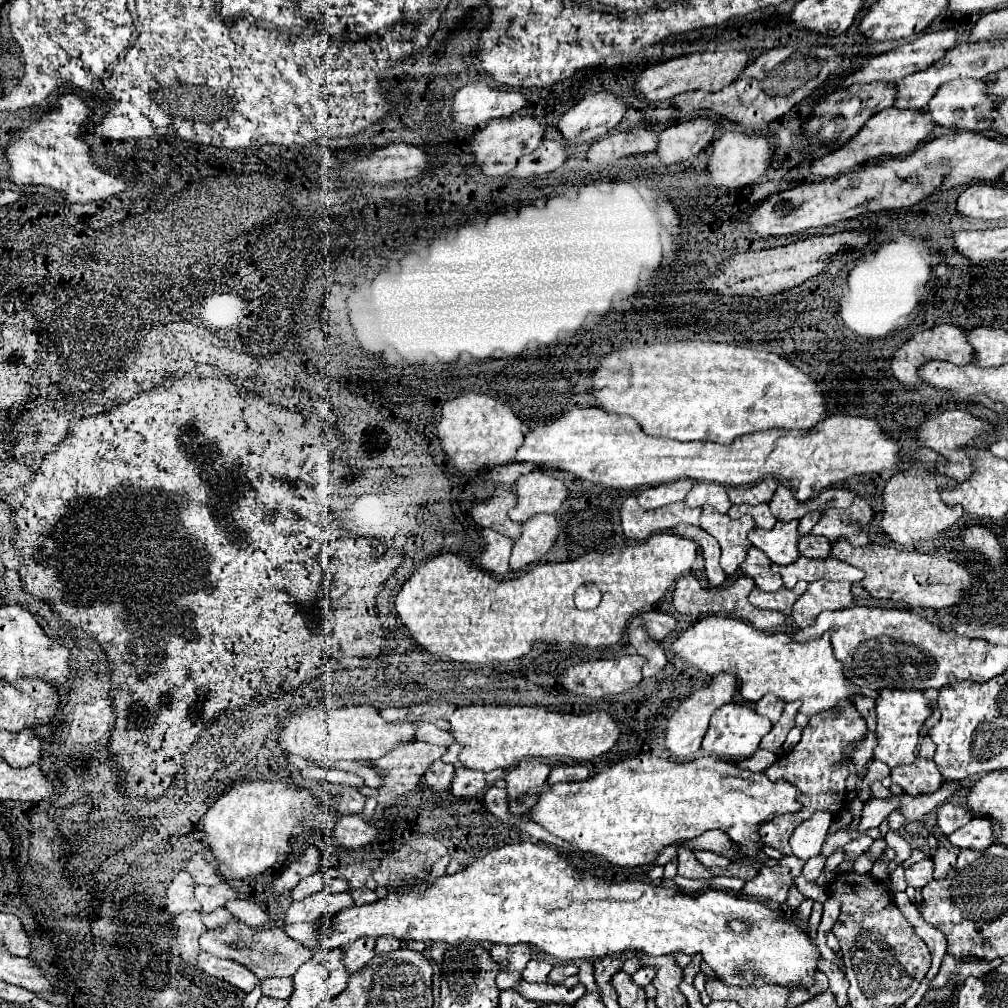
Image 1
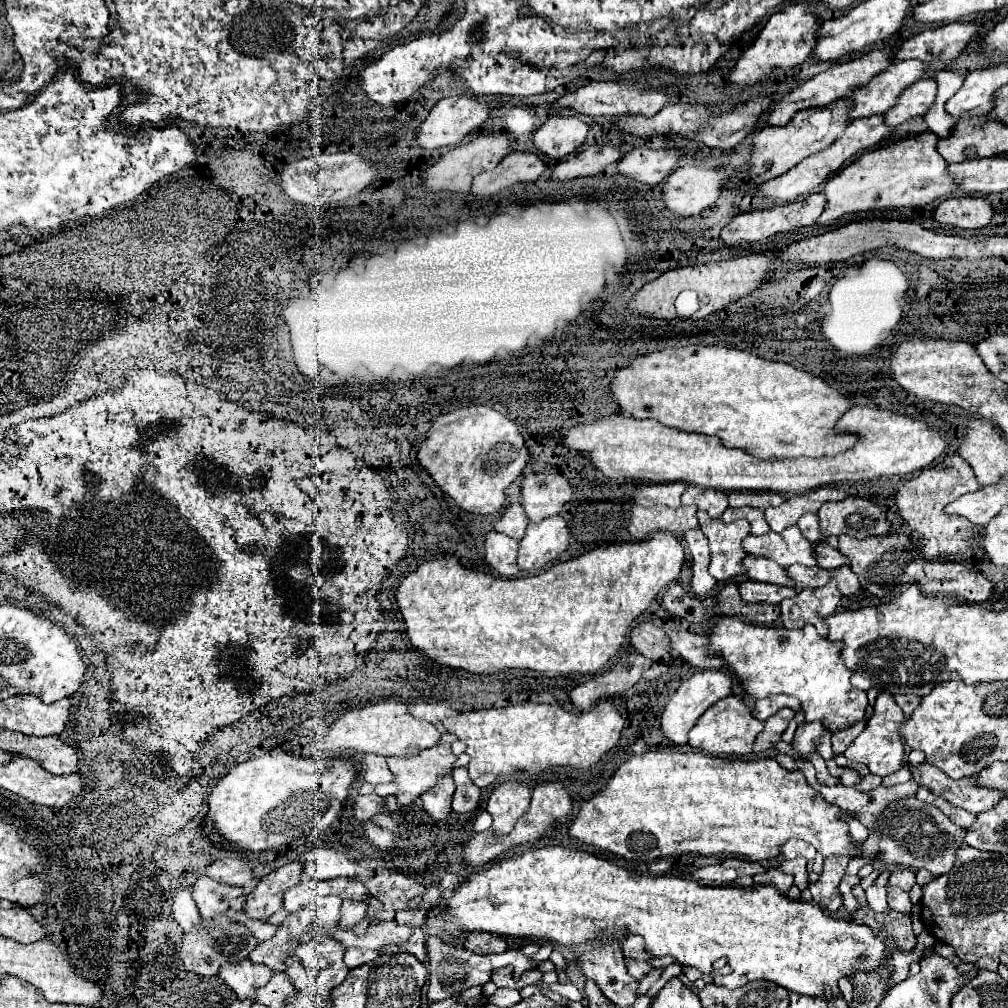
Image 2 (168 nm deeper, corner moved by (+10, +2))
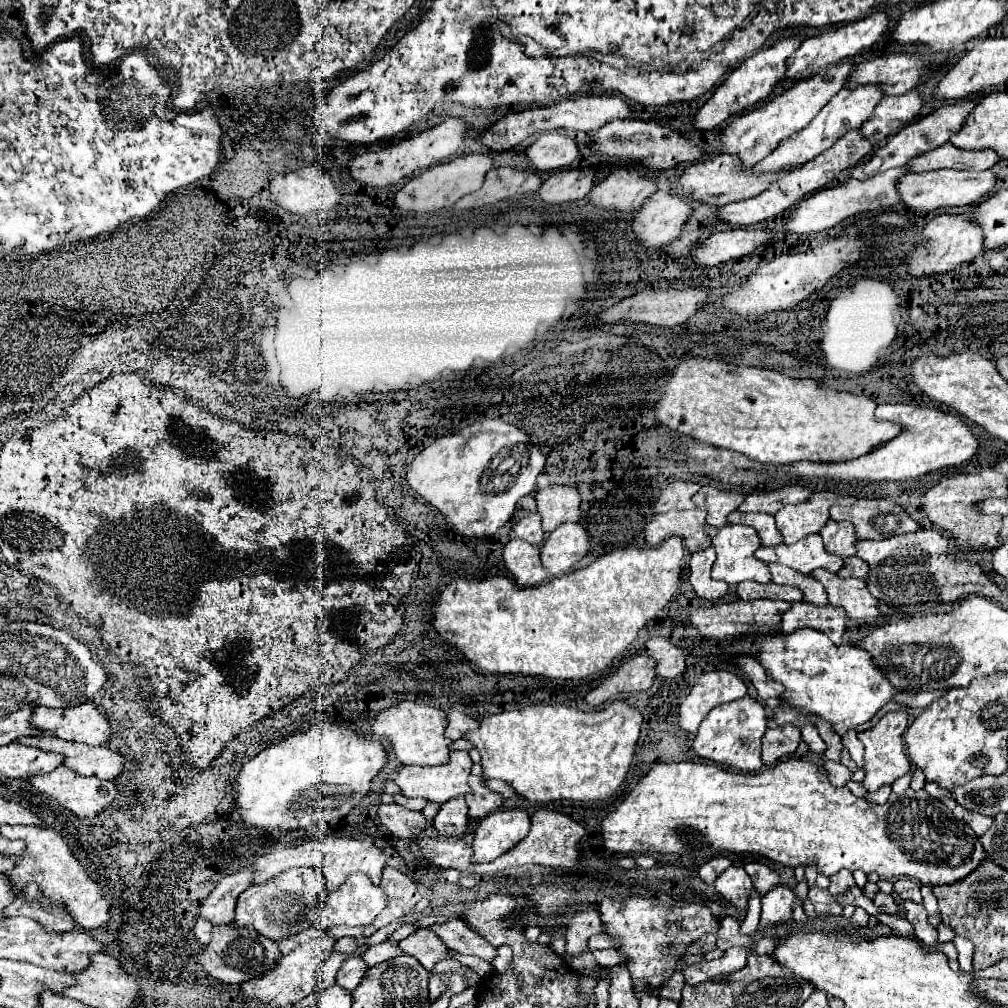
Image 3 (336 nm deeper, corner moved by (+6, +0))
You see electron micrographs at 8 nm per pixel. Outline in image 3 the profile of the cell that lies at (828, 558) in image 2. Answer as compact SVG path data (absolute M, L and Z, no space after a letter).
M856 556L844 558L844 566L838 572L840 578L866 578L868 576L868 564Z

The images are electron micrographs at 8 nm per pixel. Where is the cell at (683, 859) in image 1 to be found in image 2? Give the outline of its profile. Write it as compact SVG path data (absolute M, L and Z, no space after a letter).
M720 864L698 868L698 870L692 872L692 876L698 882L716 882L716 884L724 884L724 886L734 884L734 880L738 878L738 874L736 874L734 868L724 868Z

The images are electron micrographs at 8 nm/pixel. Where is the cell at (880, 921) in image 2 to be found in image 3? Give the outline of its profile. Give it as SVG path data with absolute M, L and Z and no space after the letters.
M878 892L878 894L874 896L874 904L876 904L876 908L878 908L880 912L892 914L892 916L902 916L902 918L906 916L904 908L902 908L900 904L896 904L896 900L894 900L892 896L884 894L884 892Z

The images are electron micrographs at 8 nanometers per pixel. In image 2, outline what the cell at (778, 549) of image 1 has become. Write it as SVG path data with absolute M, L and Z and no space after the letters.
M792 526L780 534L768 532L764 536L746 536L742 542L744 550L752 556L764 556L780 566L788 568L792 564L804 564L804 566L816 566L814 556L814 544L810 544L798 526Z

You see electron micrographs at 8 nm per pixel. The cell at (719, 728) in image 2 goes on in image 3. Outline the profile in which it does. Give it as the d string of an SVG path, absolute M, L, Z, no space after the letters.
M752 696L738 698L736 702L726 702L708 712L708 718L700 724L700 730L694 738L694 750L700 758L730 764L742 772L756 772L762 768L760 758L760 738L766 732L766 710Z

